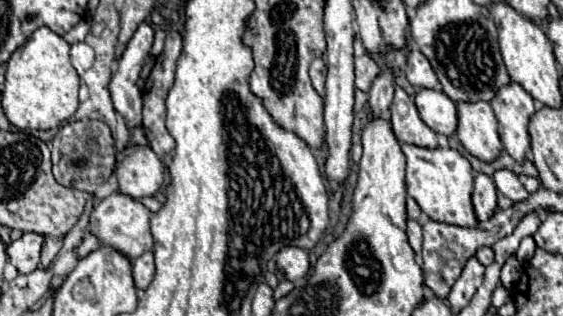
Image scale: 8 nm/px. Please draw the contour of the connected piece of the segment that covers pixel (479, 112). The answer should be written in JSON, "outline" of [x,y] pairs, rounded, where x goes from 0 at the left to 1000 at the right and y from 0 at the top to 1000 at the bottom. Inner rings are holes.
{"outline":[[[865,320],[812,326],[812,377],[812,434],[837,491],[876,509],[890,484],[883,377]]]}

